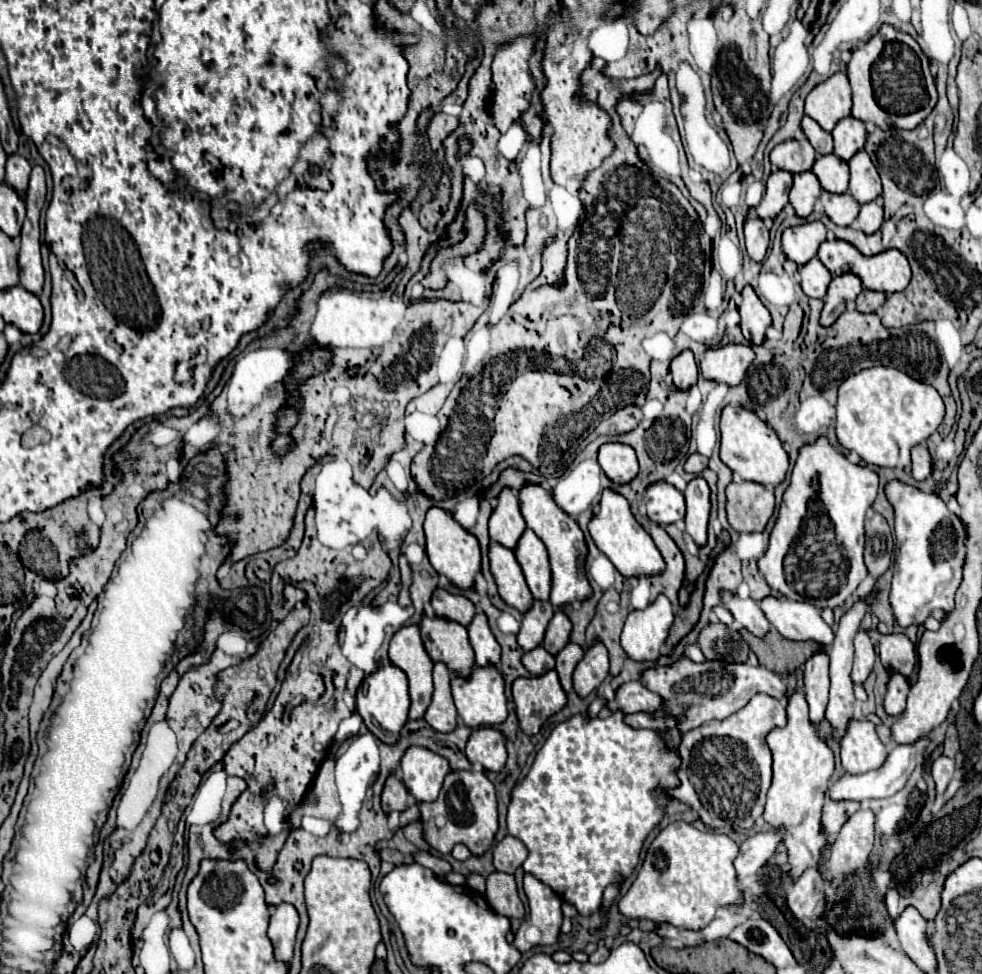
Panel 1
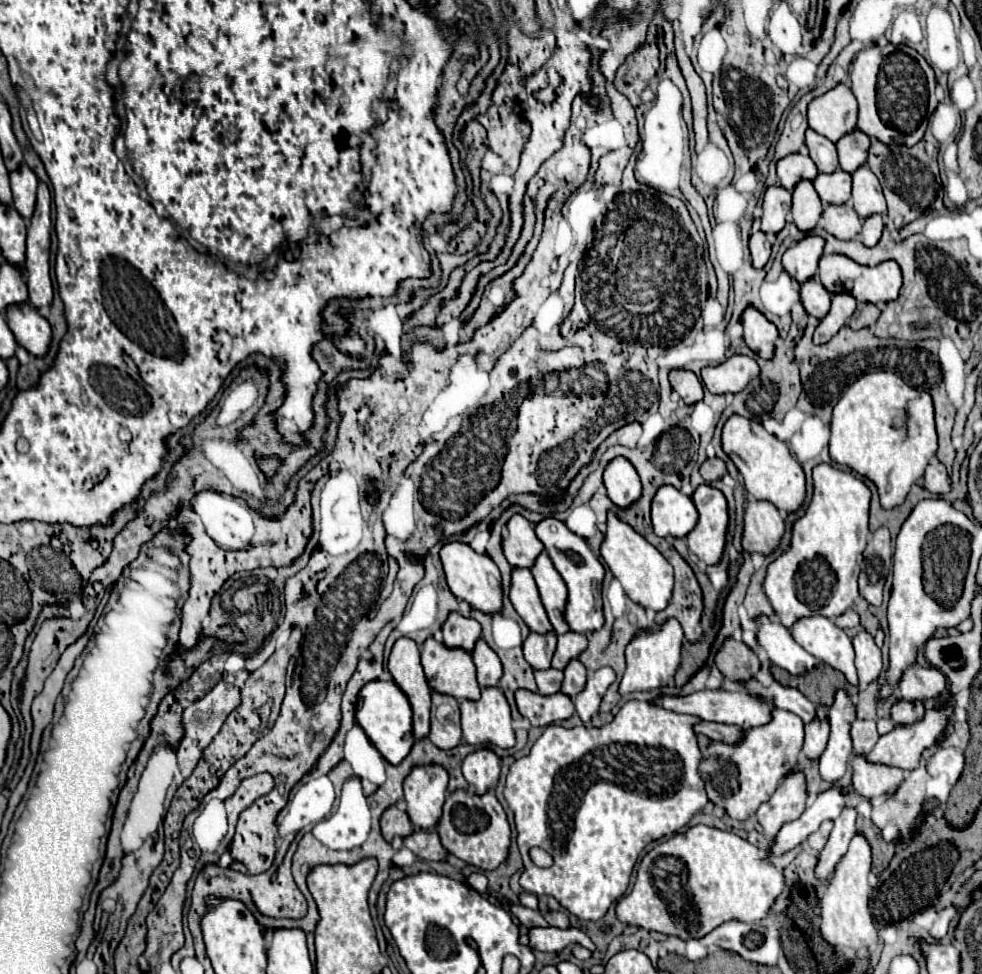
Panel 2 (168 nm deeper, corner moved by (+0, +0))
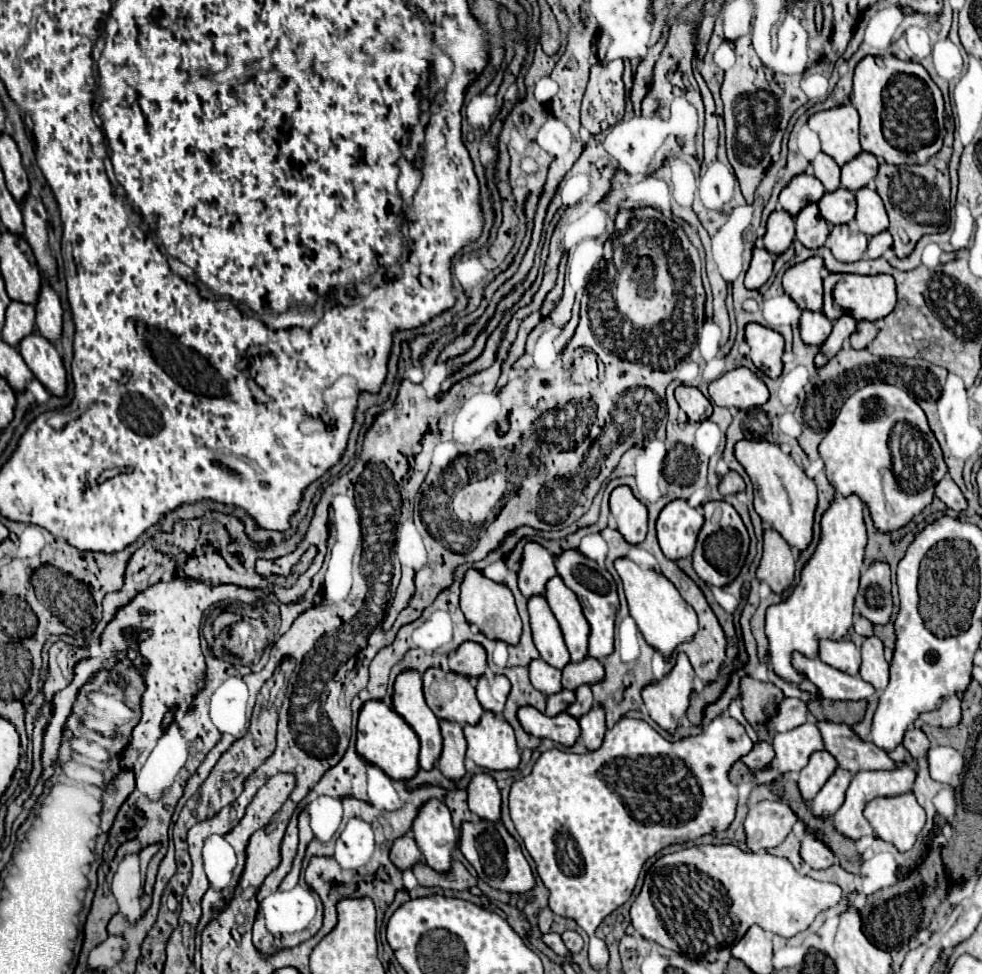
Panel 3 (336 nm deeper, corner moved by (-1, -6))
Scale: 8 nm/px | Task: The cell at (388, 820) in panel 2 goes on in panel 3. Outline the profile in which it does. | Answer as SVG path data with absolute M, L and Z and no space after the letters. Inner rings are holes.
M411 835L399 837L393 847L391 847L391 861L397 865L397 869L407 871L413 869L413 865L417 865L421 861L421 851L415 843L415 839Z

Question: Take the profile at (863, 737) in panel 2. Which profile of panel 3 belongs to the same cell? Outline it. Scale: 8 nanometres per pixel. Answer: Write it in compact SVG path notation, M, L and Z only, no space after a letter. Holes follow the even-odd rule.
M817 721L817 727L823 735L825 749L835 757L841 769L851 771L851 780L859 771L879 771L897 767L897 763L883 749L877 749L869 741L861 741L847 725Z

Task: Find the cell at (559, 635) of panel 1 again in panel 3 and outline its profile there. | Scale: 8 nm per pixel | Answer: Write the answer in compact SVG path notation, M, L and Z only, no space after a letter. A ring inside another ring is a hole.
M587 657L581 663L569 663L563 669L563 687L569 691L579 689L581 685L597 685L605 679L605 669L601 661Z

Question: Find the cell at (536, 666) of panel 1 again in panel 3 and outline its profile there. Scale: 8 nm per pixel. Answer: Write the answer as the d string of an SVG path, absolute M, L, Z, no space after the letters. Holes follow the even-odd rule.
M563 689L561 693L557 693L557 695L551 695L549 699L547 699L547 715L549 717L555 717L557 713L563 713L569 705L573 705L573 697L575 697L575 693L573 691L567 691L567 689Z

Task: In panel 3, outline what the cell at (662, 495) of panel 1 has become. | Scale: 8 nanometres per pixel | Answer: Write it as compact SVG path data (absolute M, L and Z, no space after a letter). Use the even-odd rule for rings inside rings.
M671 501L657 519L657 537L663 553L671 559L689 557L695 549L697 533L703 525L703 513L685 501Z

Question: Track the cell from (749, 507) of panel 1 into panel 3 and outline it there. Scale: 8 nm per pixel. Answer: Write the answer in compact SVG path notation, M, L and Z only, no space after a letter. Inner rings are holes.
M769 527L763 535L763 559L757 569L757 579L767 583L777 595L783 595L795 579L793 549L777 531Z

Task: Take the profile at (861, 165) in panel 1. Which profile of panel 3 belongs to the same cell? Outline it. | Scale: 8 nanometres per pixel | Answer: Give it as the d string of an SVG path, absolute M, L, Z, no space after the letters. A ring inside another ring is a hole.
M863 187L859 191L855 191L857 197L857 227L861 229L861 233L865 233L867 237L873 237L877 233L887 231L889 221L887 221L887 213L883 207L881 197L877 195L877 191L873 187Z

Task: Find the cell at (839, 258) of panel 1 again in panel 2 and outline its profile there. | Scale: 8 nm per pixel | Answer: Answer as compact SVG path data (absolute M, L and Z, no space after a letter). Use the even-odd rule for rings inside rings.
M822 255L820 265L818 265L818 277L822 285L834 293L834 291L848 291L852 293L858 301L868 301L868 303L880 303L880 301L894 301L898 297L898 291L902 287L902 271L896 261L884 261L876 267L866 267L858 265L856 261L848 259L846 255Z

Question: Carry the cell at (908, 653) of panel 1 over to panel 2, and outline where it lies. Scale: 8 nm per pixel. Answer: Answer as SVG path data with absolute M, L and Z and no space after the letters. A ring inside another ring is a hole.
M914 663L900 677L898 689L902 693L902 699L924 701L930 697L938 697L946 689L946 677L934 667L924 667L920 663Z

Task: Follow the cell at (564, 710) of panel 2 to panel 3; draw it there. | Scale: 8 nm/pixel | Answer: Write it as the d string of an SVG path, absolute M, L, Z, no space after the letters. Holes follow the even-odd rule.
M521 707L517 717L529 735L535 735L539 739L547 737L565 747L573 747L581 735L579 723L567 713L559 713L557 717L547 717L533 707Z

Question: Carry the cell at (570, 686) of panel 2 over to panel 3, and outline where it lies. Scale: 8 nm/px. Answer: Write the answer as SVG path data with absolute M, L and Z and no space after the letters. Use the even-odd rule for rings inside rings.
M583 685L583 687L577 689L575 695L577 695L577 701L575 701L575 705L571 705L571 707L567 709L567 713L569 713L571 717L579 719L579 717L583 717L585 713L591 711L591 707L593 707L593 693L591 693L591 689L589 689L587 685Z

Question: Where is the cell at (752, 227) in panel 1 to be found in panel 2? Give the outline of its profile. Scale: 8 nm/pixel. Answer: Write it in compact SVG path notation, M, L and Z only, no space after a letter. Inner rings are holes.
M756 231L750 235L750 255L752 255L752 265L756 269L766 265L770 257L770 241L766 239L764 231Z

